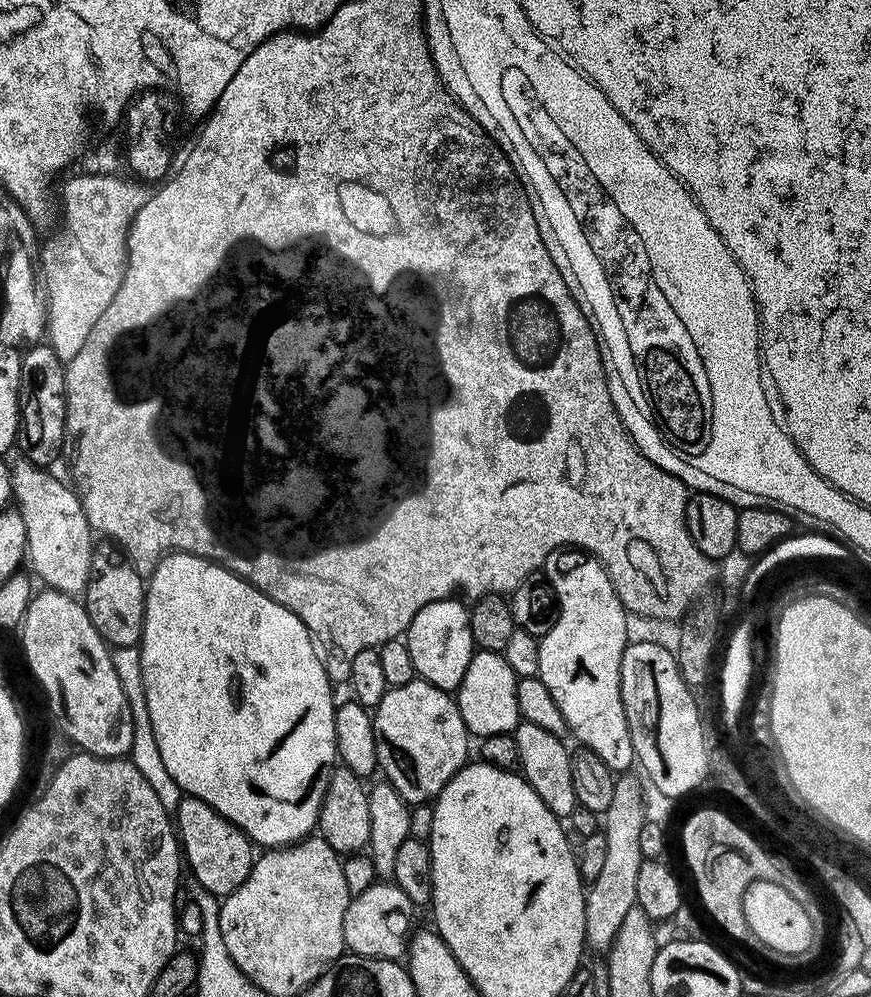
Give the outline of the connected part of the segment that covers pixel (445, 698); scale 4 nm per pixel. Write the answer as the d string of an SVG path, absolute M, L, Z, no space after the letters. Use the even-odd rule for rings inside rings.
M422 679L406 682L406 686L389 688L384 693L382 702L374 710L372 725L376 731L376 763L379 771L384 771L383 779L398 790L400 797L415 806L435 801L437 794L454 778L454 774L469 763L468 740L470 733L466 722L462 722L462 714L458 710L455 699L438 686Z

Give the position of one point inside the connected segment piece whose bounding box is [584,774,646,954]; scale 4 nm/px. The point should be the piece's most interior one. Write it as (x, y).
(612, 895)

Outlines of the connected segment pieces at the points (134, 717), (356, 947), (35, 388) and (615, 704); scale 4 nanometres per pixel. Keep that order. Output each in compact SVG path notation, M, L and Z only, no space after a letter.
M139 647L115 648L111 651L114 670L117 671L118 680L122 683L123 693L126 695L127 704L131 710L131 720L134 722L134 740L131 742L129 759L135 769L142 774L142 778L153 787L158 802L166 810L168 815L175 815L175 812L183 800L184 793L178 786L166 764L162 760L161 750L158 748L157 739L154 738L153 723L150 722L149 707L146 706L145 682L141 670L141 654Z
M395 882L372 884L370 890L362 890L362 894L348 901L346 918L342 922L345 949L353 956L399 961L407 953L408 942L414 932L412 912L414 905Z
M40 342L31 345L21 357L20 366L20 447L22 446L25 459L31 461L36 467L49 467L58 456L58 452L65 441L65 414L67 404L64 400L65 376L64 364L57 358L53 347L47 343Z
M557 550L550 553L544 560L542 569L543 575L546 577L549 584L552 585L552 591L556 594L556 603L558 611L556 620L552 623L552 629L546 635L539 637L540 642L540 680L546 682L546 690L550 690L550 694L554 697L554 702L558 702L558 710L562 710L562 718L566 718L568 723L568 731L574 737L577 736L579 743L583 747L593 751L598 757L602 758L602 762L609 767L609 770L615 774L624 774L629 771L628 768L634 764L636 760L636 751L632 745L630 738L630 730L628 729L628 715L624 709L625 700L622 698L622 690L620 689L620 671L622 670L622 654L624 649L628 647L629 640L626 632L626 618L628 613L624 611L622 602L618 598L618 594L614 590L614 586L610 582L610 578L606 574L606 570L600 564L595 556L588 555L583 550Z

